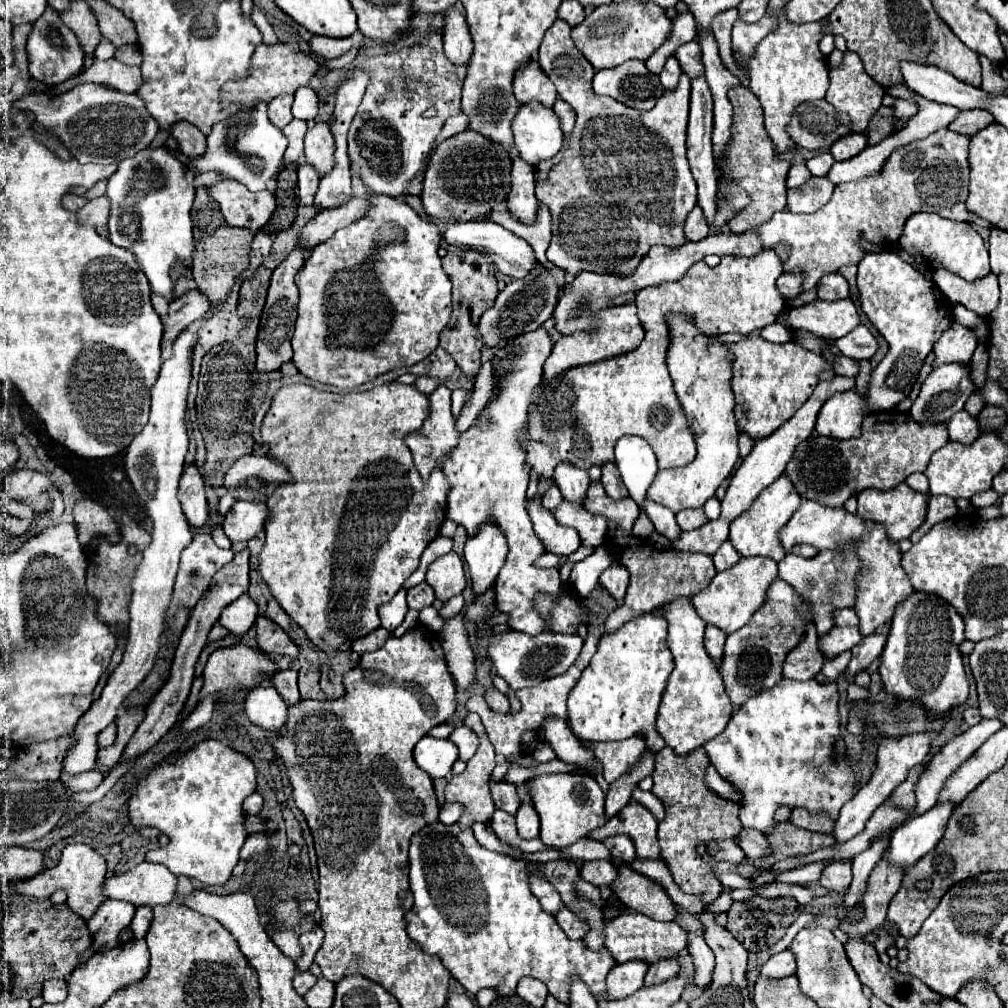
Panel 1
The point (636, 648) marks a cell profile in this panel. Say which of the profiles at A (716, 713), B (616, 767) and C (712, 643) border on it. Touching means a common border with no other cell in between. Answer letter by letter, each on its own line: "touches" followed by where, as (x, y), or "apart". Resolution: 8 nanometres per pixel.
A: touches (666, 682)
B: touches (623, 739)
C: apart

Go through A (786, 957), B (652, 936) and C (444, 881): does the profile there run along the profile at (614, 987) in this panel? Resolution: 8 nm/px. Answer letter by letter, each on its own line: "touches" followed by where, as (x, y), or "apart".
A: apart
B: touches (633, 960)
C: touches (605, 981)

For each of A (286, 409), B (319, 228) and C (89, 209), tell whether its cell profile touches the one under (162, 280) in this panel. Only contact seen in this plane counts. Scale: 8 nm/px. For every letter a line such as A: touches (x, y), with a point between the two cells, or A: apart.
A: apart
B: apart
C: touches (110, 208)

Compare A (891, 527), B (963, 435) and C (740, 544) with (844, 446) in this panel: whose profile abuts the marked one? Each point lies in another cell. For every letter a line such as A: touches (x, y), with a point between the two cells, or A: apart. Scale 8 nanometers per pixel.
A: touches (880, 489)
B: touches (947, 432)
C: touches (793, 484)

